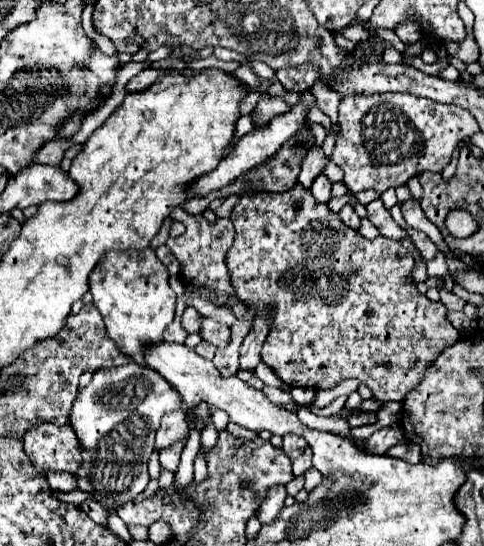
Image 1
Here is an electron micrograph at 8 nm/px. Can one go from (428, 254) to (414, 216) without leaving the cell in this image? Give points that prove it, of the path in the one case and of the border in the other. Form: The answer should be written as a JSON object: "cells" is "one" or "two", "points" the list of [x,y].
{"cells":"two","points":[[409,227],[425,232],[425,235],[440,249]]}

